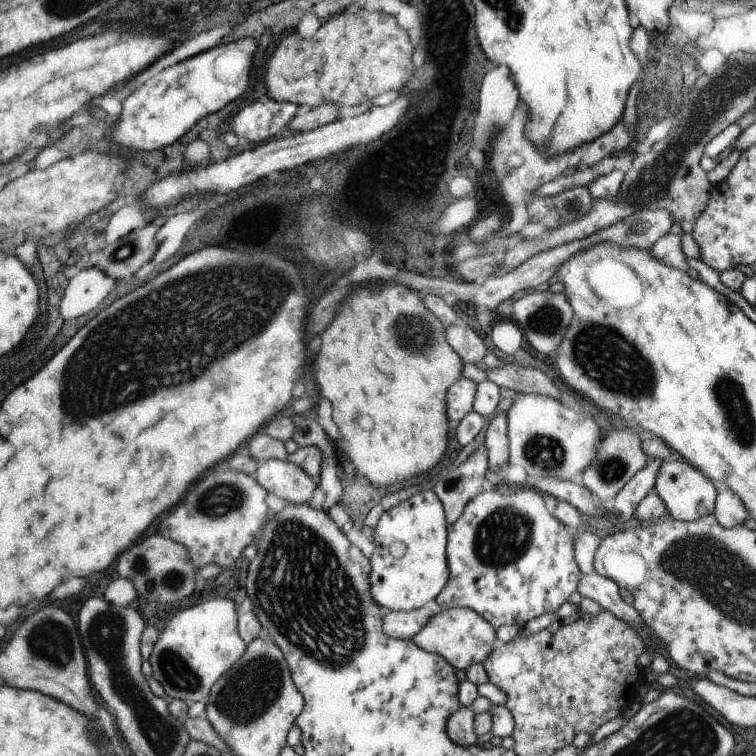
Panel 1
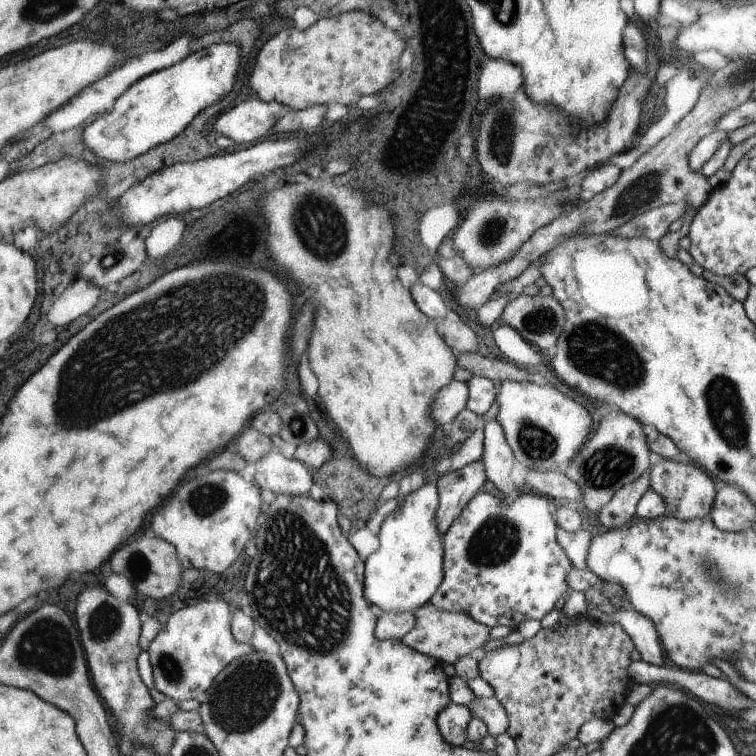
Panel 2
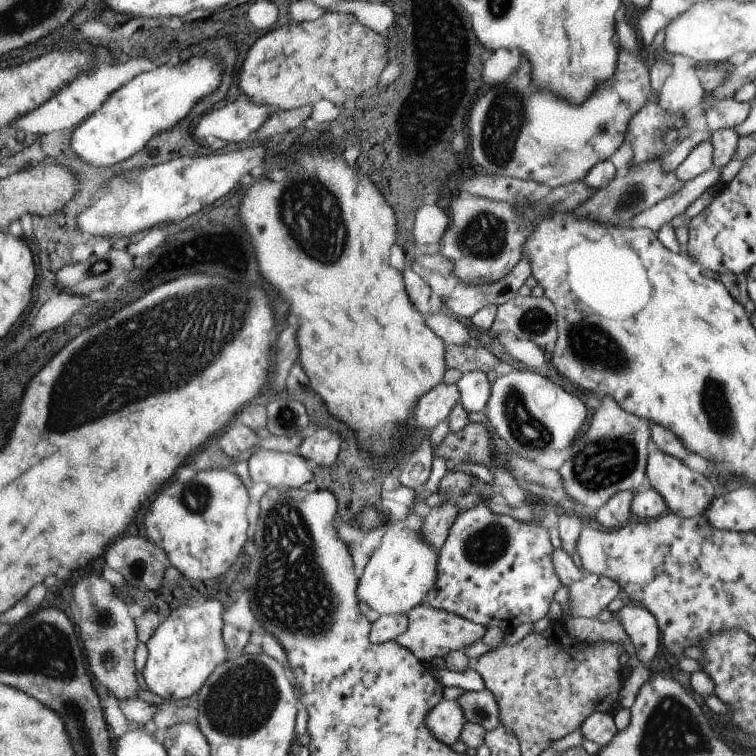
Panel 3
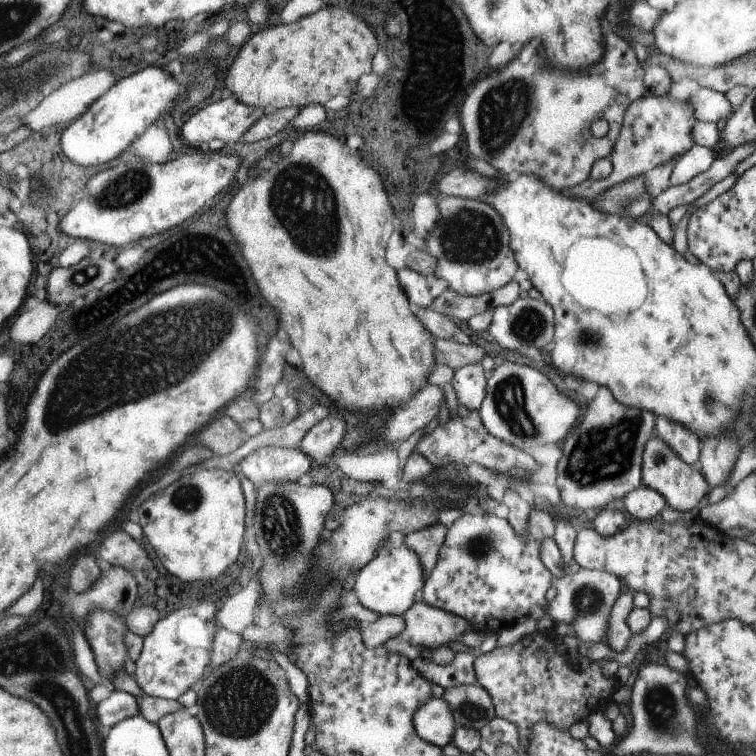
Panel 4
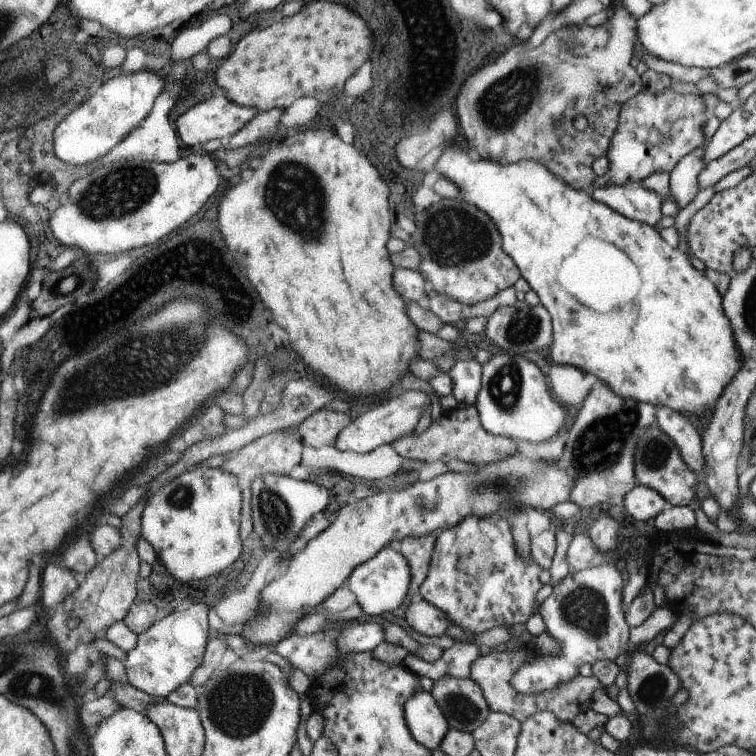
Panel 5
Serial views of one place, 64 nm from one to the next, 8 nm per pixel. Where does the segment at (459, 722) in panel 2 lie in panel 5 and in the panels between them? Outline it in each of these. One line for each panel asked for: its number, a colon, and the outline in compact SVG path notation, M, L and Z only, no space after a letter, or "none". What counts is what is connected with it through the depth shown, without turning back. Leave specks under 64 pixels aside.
3: M437 702L423 718L423 724L431 732L431 736L447 746L459 740L459 734L463 730L463 714L457 702Z
4: M429 698L425 704L415 708L413 716L413 728L415 734L427 742L437 746L439 750L451 742L453 732L455 732L455 720L451 716L451 710L447 708L445 700L439 698Z
5: M423 690L415 692L403 702L403 722L411 738L431 752L437 750L449 730L443 714L435 704L435 698Z

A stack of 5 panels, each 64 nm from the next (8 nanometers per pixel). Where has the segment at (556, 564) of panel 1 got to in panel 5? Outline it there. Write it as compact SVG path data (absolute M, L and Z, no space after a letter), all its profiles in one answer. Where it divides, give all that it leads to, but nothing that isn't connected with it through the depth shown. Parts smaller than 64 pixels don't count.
M499 516L493 518L465 518L457 526L441 530L435 538L433 552L429 556L429 570L425 582L421 582L417 598L427 600L431 606L439 608L451 626L457 626L469 632L475 640L489 628L505 626L513 628L515 624L525 624L525 620L539 612L539 604L533 602L537 588L543 584L545 572L531 560L531 568L527 568L515 554L511 532L507 530L507 520Z

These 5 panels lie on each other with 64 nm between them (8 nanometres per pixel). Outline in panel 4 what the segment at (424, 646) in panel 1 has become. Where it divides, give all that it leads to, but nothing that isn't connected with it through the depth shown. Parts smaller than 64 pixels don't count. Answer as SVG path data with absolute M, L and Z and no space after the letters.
M417 600L407 612L405 612L405 628L401 630L401 634L397 638L389 638L387 642L381 644L381 648L387 652L387 654L397 654L405 660L413 660L413 658L421 658L419 656L419 646L425 646L427 650L435 650L435 648L441 648L445 646L449 640L453 640L459 632L463 630L475 630L469 622L463 622L463 618L447 612L447 610L441 610L441 608L433 608L433 606L427 606L423 604L421 600Z

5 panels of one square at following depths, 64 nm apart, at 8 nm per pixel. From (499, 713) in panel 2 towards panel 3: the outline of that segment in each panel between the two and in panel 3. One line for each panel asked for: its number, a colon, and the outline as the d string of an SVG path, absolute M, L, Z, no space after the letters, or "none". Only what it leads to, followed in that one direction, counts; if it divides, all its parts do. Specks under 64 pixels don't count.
3: M489 690L481 692L463 692L457 700L457 706L461 708L465 724L477 724L485 728L485 732L491 732L499 726L499 710L495 704L495 698Z

